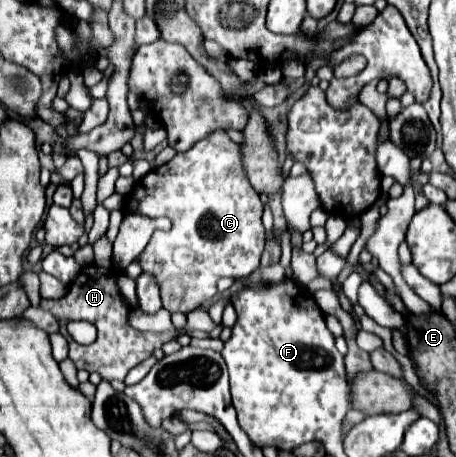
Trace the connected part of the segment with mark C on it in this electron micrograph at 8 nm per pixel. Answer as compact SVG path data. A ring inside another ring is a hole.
M218 129L206 139L198 141L192 149L178 153L166 167L152 169L124 199L124 215L146 215L146 217L168 217L172 227L168 231L156 229L150 243L136 259L144 273L158 279L162 305L168 311L190 313L216 295L216 283L222 277L242 279L260 267L260 255L264 251L264 225L262 225L262 201L250 185L242 165L238 145Z

